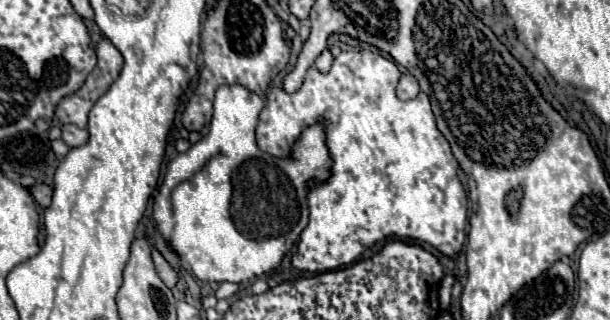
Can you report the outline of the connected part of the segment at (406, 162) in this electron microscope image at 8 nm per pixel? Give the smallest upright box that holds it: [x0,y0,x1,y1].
[257,50,467,272]

